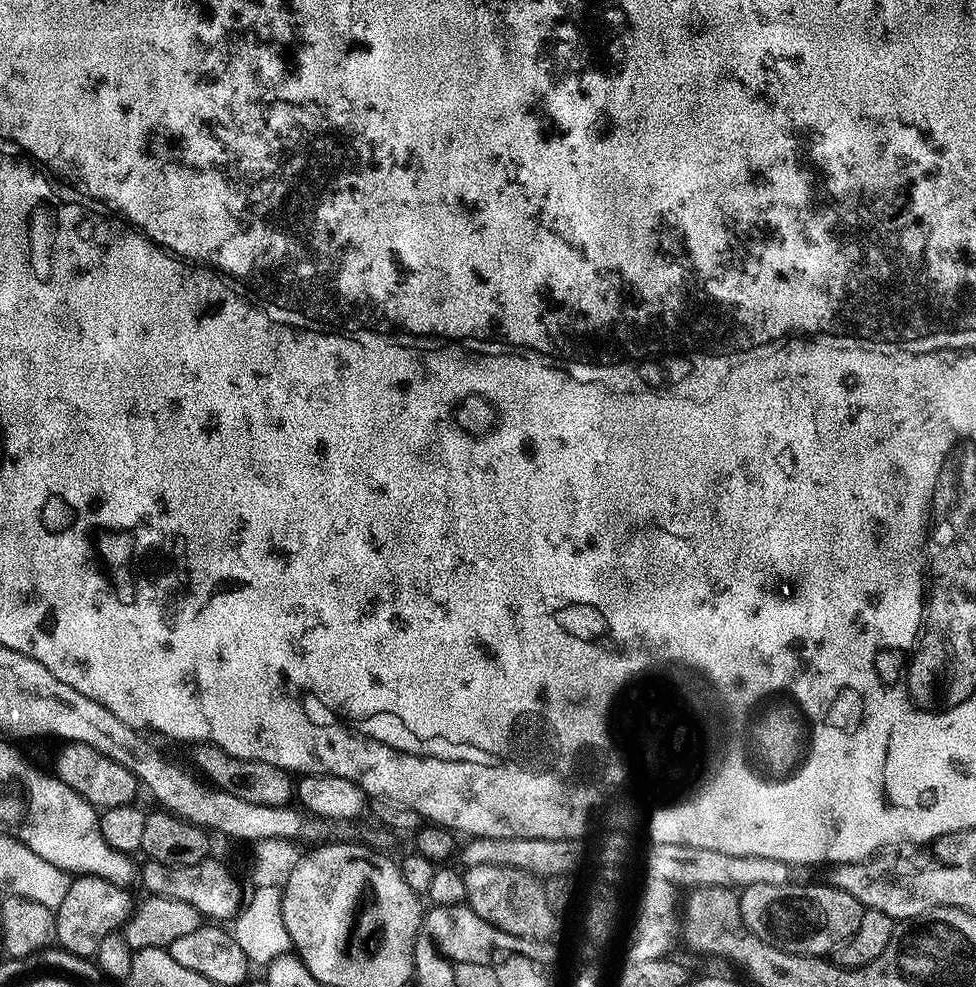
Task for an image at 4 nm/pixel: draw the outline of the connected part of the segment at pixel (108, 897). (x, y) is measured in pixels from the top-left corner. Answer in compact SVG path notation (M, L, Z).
M77 875L69 883L66 898L55 908L56 938L60 948L74 955L95 957L102 938L111 932L120 932L134 911L131 891L119 888L114 882L106 882L97 876Z

